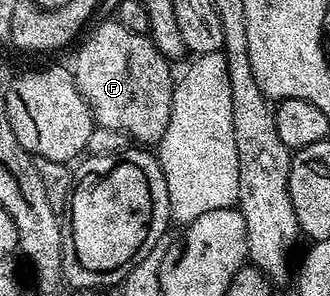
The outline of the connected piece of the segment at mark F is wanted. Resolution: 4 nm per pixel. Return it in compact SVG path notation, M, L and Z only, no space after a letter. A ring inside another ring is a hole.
M115 20L102 23L77 48L76 55L70 63L72 79L90 108L93 123L102 129L114 129L126 133L136 144L148 144L144 142L156 144L166 132L166 126L170 121L174 87L174 76L172 78L172 70L168 66L171 66L169 59L158 52L148 34L130 32L130 28L122 28L122 24Z

